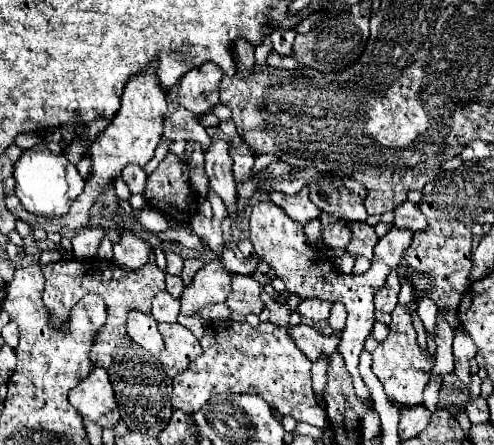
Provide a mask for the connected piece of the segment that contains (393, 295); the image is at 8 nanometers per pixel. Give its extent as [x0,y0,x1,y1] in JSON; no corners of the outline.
[374,266,401,313]

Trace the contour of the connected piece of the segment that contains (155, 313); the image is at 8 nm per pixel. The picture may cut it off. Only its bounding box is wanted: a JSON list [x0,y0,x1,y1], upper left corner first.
[151,292,181,324]

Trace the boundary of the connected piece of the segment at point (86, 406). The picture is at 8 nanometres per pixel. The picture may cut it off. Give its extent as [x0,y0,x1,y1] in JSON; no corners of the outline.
[69,368,119,428]

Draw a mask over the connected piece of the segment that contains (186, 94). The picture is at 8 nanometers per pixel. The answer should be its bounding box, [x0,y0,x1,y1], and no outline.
[179,64,223,118]

